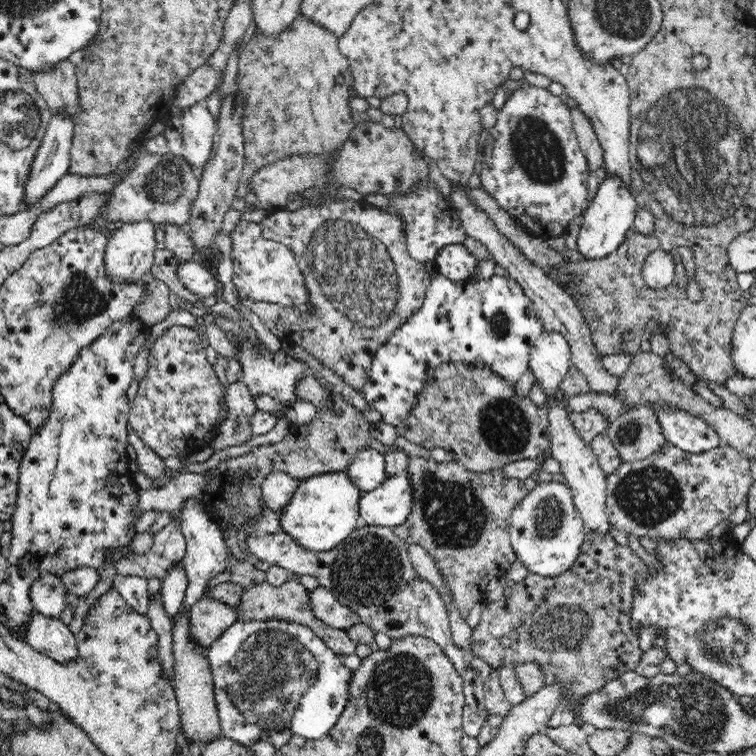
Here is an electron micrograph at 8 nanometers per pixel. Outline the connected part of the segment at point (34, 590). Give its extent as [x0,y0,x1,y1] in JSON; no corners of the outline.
[30,574,68,621]

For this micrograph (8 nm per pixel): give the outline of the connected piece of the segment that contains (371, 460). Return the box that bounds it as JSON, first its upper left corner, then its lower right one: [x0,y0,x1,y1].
[346,447,386,493]

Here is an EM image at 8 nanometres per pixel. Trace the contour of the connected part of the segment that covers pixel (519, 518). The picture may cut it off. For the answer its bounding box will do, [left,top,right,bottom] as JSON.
[509,481,588,578]

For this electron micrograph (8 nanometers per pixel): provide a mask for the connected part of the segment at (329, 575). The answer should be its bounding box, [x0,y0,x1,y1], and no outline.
[242,524,494,738]

